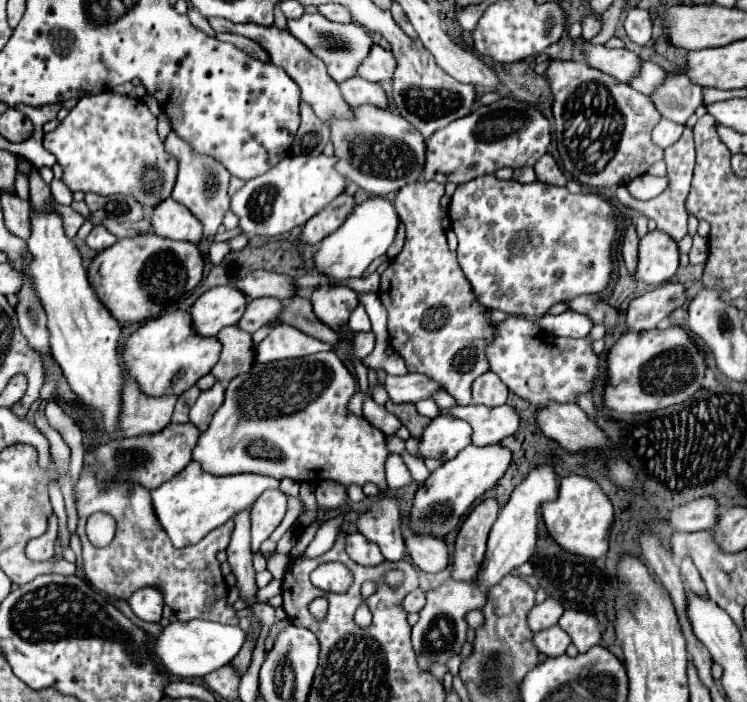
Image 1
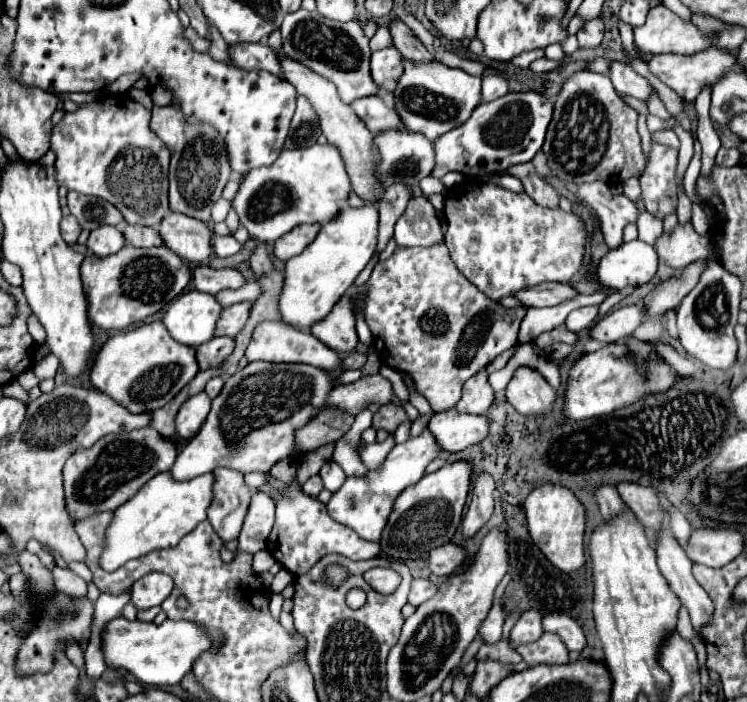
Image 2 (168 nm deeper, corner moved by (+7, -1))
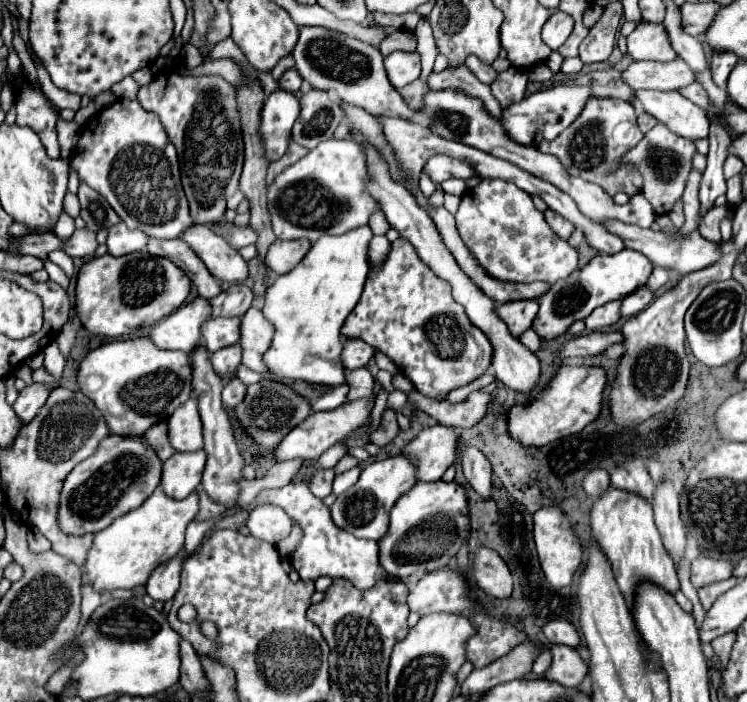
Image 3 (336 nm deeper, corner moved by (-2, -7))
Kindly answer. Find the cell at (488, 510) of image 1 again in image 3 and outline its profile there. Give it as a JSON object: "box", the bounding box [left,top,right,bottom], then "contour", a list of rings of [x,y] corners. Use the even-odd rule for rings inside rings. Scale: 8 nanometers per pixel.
{"box":[457,444,493,498],"contour":[[[459,444],[457,448],[457,460],[463,466],[463,474],[467,478],[467,482],[483,496],[489,498],[491,496],[491,482],[493,482],[493,470],[489,460],[485,458],[483,452],[479,452],[473,446],[465,446]]]}

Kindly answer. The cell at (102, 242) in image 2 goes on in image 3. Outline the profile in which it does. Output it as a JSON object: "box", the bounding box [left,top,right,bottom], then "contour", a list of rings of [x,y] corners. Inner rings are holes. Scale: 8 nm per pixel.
{"box":[107,222,147,256],"contour":[[[123,222],[115,224],[113,228],[109,228],[109,236],[107,236],[107,248],[109,254],[113,256],[123,256],[123,254],[131,254],[137,250],[143,250],[147,246],[147,236],[141,230],[129,230]]]}

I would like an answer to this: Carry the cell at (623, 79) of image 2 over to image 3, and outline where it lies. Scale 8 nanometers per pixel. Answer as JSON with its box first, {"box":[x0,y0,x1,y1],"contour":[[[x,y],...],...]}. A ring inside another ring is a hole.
{"box":[635,90,709,142],"contour":[[[639,90],[635,92],[635,96],[643,104],[645,112],[655,116],[659,122],[667,124],[679,136],[691,142],[709,136],[709,118],[705,110],[679,96],[679,92]]]}

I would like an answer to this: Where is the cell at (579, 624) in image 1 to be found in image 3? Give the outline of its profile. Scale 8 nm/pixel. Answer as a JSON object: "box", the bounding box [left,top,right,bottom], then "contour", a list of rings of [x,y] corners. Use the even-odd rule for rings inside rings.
{"box":[543,620,579,648],"contour":[[[551,620],[543,626],[543,634],[551,644],[565,644],[571,648],[579,646],[579,632],[567,620]]]}

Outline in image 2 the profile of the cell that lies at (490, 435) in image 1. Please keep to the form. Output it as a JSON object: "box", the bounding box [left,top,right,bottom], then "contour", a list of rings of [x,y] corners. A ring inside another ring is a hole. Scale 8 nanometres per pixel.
{"box":[428,410,490,452],"contour":[[[458,410],[434,414],[428,426],[442,450],[446,452],[460,452],[472,444],[480,444],[490,434],[488,416],[460,414]]]}

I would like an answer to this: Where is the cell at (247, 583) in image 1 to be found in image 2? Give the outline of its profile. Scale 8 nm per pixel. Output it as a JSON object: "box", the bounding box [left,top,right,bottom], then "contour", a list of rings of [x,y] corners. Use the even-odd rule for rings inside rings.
{"box":[208,468,250,540],"contour":[[[218,468],[214,476],[214,502],[208,508],[208,522],[222,540],[236,540],[250,506],[250,488],[236,470]]]}

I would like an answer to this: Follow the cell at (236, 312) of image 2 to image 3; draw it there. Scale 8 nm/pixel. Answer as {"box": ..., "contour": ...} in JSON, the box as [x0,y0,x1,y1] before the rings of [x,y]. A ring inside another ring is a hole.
{"box":[201,318,239,352],"contour":[[[215,318],[201,326],[201,336],[209,352],[217,352],[225,346],[239,342],[239,318]]]}

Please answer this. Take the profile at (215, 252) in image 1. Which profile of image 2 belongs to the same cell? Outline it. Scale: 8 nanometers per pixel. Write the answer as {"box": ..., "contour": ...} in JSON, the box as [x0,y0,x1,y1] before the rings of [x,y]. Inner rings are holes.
{"box":[212,236,242,258],"contour":[[[216,236],[212,238],[212,250],[218,258],[226,258],[226,256],[232,256],[236,254],[238,250],[242,248],[242,244],[236,242],[234,236]]]}

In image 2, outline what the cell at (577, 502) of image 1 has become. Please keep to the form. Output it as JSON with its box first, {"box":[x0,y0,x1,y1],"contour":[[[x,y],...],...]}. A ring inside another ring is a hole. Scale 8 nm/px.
{"box":[524,484,586,572],"contour":[[[548,484],[532,490],[524,502],[528,530],[534,544],[544,552],[544,556],[560,570],[574,572],[584,562],[584,530],[586,530],[586,508],[582,502],[576,502],[576,494],[564,486]]]}

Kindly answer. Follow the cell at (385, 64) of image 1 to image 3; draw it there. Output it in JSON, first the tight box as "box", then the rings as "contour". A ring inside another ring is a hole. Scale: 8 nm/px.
{"box":[385,52,421,88],"contour":[[[393,52],[385,58],[385,68],[391,84],[395,88],[403,88],[419,78],[421,58],[417,52]]]}

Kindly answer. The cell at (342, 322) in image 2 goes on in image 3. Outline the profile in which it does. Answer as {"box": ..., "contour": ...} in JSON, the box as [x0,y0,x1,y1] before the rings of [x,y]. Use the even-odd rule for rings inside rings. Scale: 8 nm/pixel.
{"box":[341,340,375,368],"contour":[[[345,340],[341,360],[343,360],[345,368],[363,368],[369,364],[373,354],[375,354],[375,350],[369,344],[365,344],[363,340]]]}

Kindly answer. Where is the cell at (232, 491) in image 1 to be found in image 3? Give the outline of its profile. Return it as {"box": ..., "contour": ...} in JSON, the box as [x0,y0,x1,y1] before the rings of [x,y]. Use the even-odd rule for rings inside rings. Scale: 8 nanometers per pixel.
{"box":[81,488,197,592],"contour":[[[157,488],[139,508],[117,518],[109,528],[97,532],[89,556],[85,560],[81,584],[91,584],[97,592],[111,592],[117,588],[131,590],[149,580],[149,574],[173,558],[185,540],[185,528],[197,514],[197,494],[193,492],[185,500],[173,500]]]}

